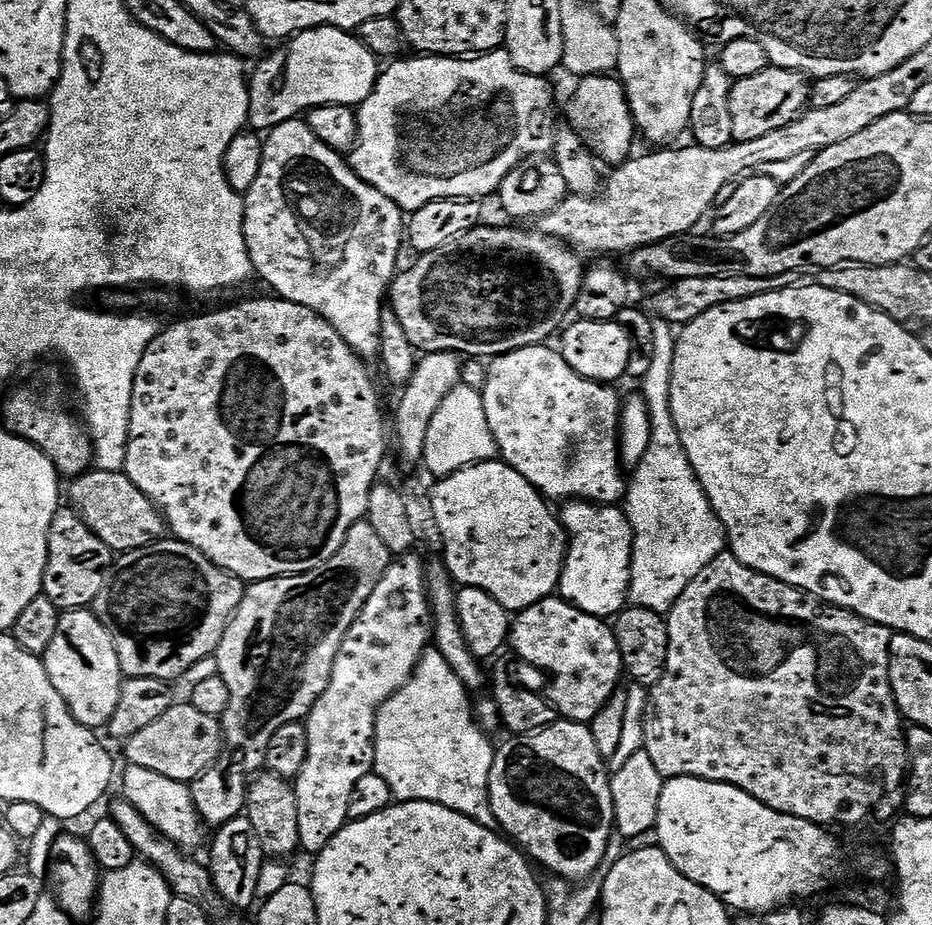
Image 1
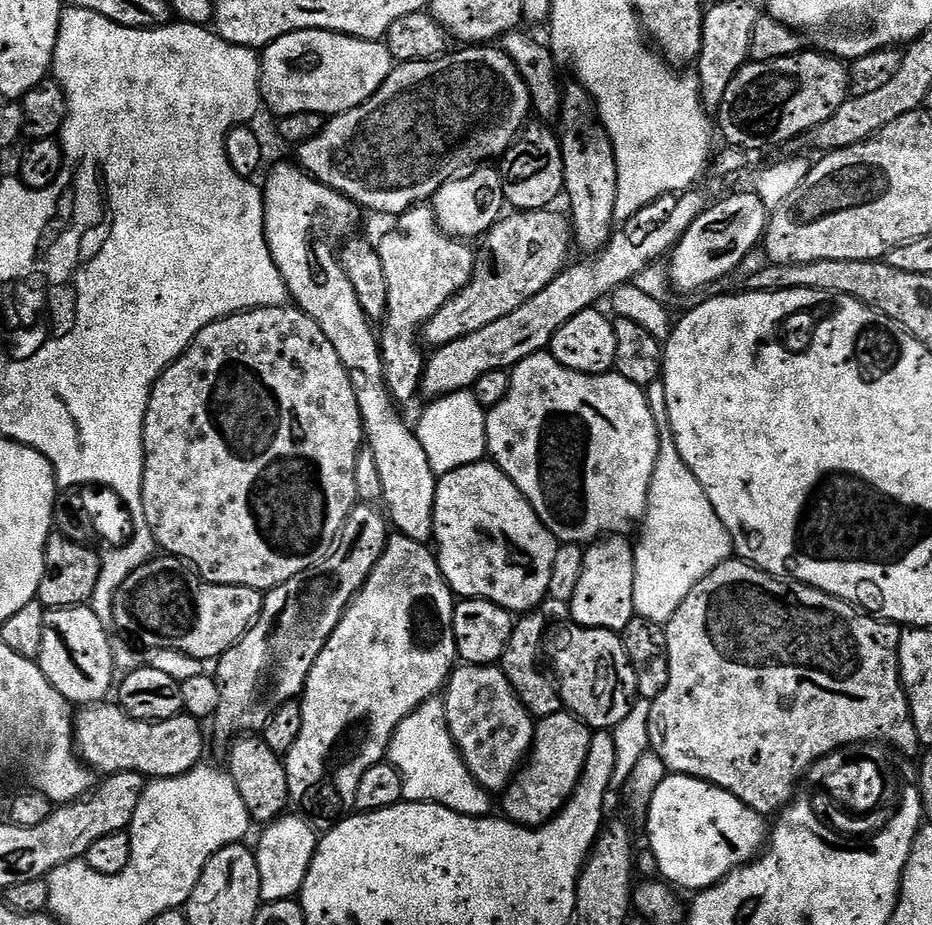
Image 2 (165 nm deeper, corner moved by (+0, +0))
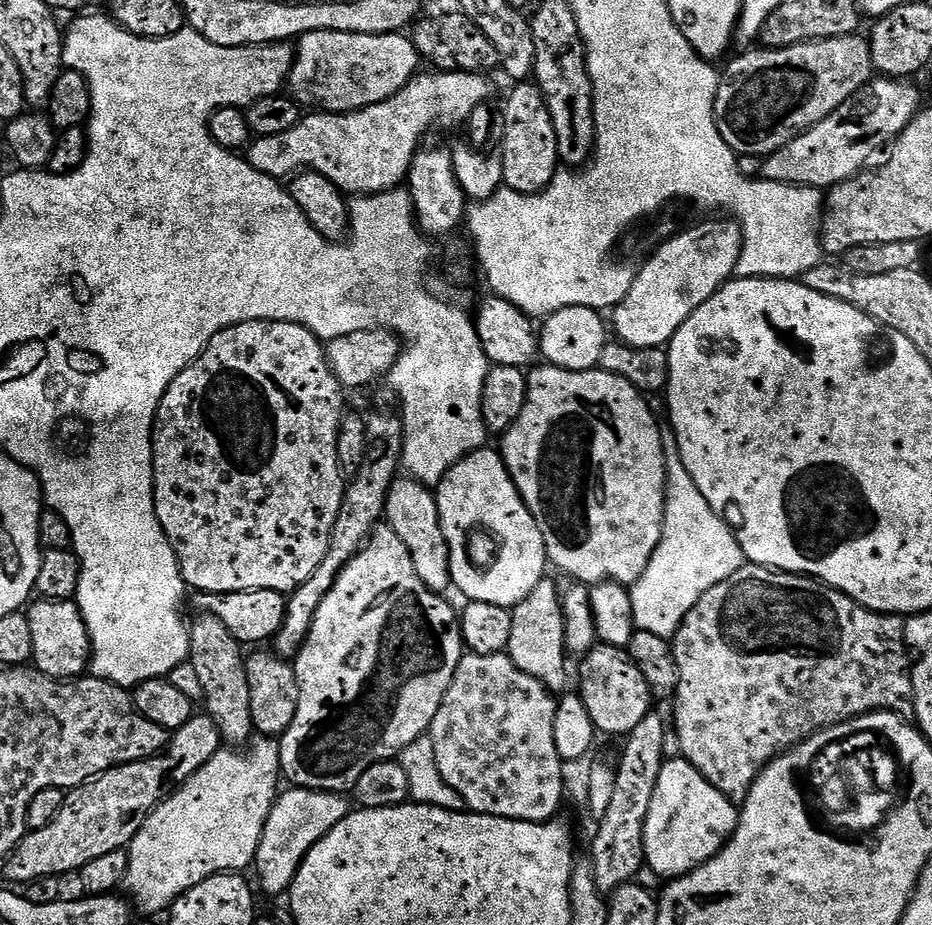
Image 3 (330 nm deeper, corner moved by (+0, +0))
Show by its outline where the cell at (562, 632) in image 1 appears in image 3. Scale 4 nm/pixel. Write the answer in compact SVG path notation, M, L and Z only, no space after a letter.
M597 643L596 647L579 661L579 664L580 688L578 688L578 694L582 698L586 710L590 710L590 718L594 722L597 733L604 735L605 732L608 736L627 737L628 732L634 730L634 726L638 726L638 722L642 722L642 718L646 718L646 714L654 704L652 691L646 686L646 678L642 678L642 670L638 670L638 666L634 666L634 662L629 658L625 649L602 643Z

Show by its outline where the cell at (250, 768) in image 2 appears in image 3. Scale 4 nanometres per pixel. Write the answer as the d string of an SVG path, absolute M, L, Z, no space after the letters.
M200 614L197 617L196 621L191 621L188 630L188 660L194 666L195 672L198 673L198 679L202 682L203 711L218 726L220 739L225 745L247 745L253 739L254 729L250 718L250 682L246 678L246 666L244 665L245 649L240 641L234 638L234 634L230 634L230 630L226 630L226 622L207 614Z

